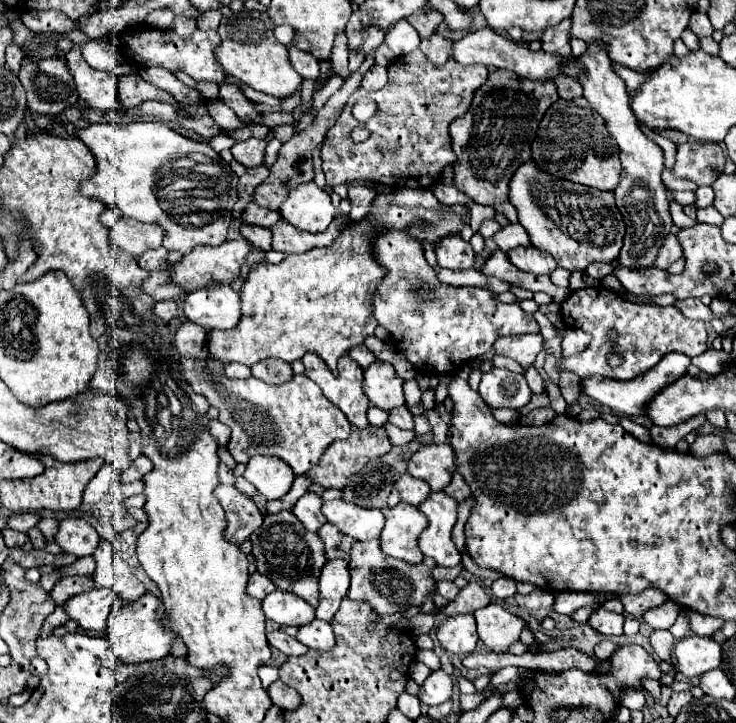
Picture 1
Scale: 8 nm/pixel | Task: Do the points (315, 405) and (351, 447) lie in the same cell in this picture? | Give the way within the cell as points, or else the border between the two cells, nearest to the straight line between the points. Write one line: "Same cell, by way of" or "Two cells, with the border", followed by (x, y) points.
Two cells, with the border (307, 474), (313, 467), (318, 465), (322, 454), (325, 453), (331, 443), (344, 441), (349, 437), (352, 426)

